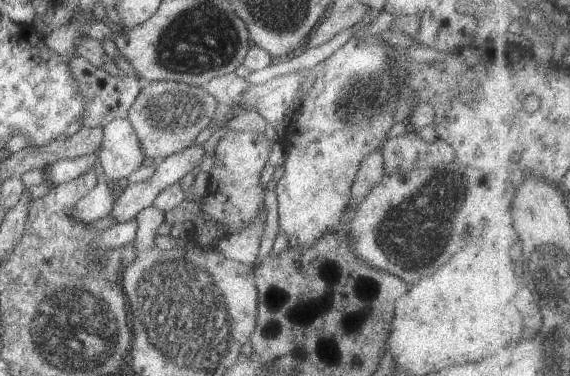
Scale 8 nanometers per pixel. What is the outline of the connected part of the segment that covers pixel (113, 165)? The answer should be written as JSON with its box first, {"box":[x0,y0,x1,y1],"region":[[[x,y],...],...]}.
{"box":[96,117,144,184],"region":[[[116,117],[102,127],[102,145],[100,147],[96,157],[99,161],[99,170],[106,175],[106,182],[117,181],[124,184],[128,175],[140,169],[144,164],[144,149],[142,149],[135,129],[126,119]]]}

